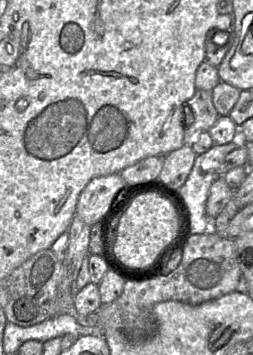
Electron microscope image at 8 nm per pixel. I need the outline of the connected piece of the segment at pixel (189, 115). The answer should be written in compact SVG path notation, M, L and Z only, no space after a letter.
M196 89L194 96L183 105L184 144L191 142L203 132L208 132L220 116L212 101L212 91Z

